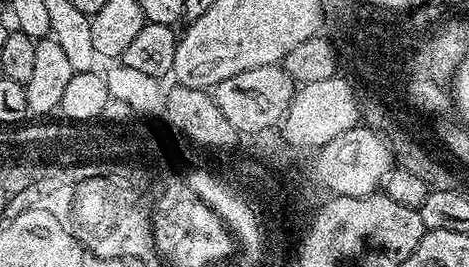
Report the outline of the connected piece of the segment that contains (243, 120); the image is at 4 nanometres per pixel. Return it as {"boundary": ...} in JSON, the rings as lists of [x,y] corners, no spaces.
{"boundary":[[[270,64],[252,68],[218,83],[212,92],[221,112],[240,134],[256,136],[272,126],[277,127],[286,117],[296,91],[296,82],[283,65]]]}

